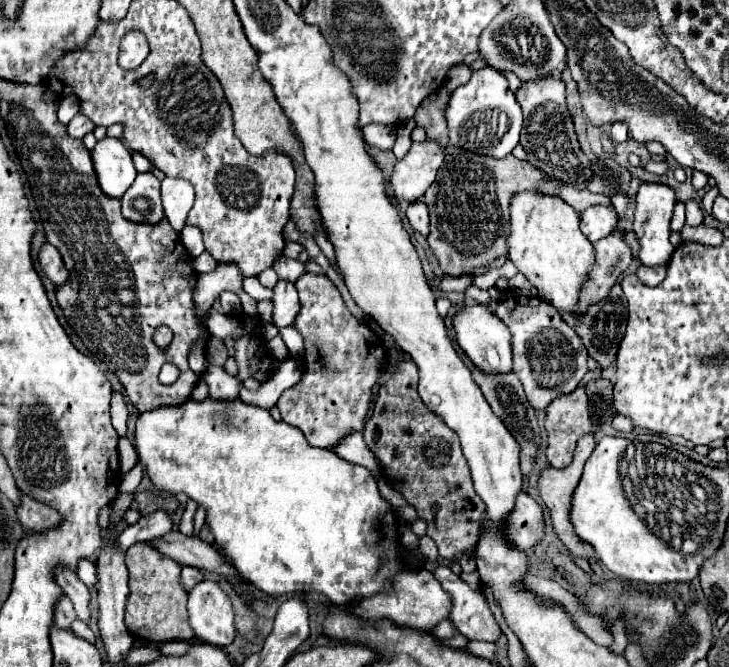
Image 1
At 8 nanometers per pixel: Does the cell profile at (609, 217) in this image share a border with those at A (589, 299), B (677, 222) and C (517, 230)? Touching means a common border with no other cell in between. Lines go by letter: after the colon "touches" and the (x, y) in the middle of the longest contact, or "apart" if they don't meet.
A: touches (605, 236)
B: apart
C: touches (582, 231)

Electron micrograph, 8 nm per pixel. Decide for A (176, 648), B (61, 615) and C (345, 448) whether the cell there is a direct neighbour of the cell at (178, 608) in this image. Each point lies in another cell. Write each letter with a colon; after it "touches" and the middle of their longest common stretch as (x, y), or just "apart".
A: touches (173, 640)
B: apart
C: apart

